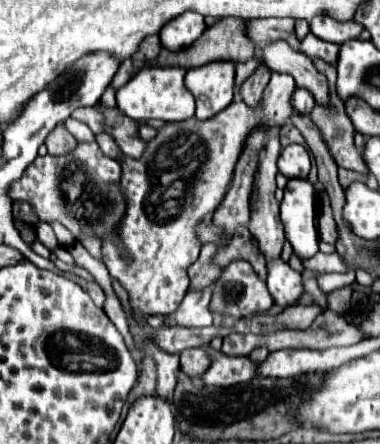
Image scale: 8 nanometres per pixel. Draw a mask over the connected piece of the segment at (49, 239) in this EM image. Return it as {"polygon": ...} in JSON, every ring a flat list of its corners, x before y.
{"polygon":[[38,222,36,224,36,233,38,240,43,243,50,251,61,247,52,227,48,223]]}

